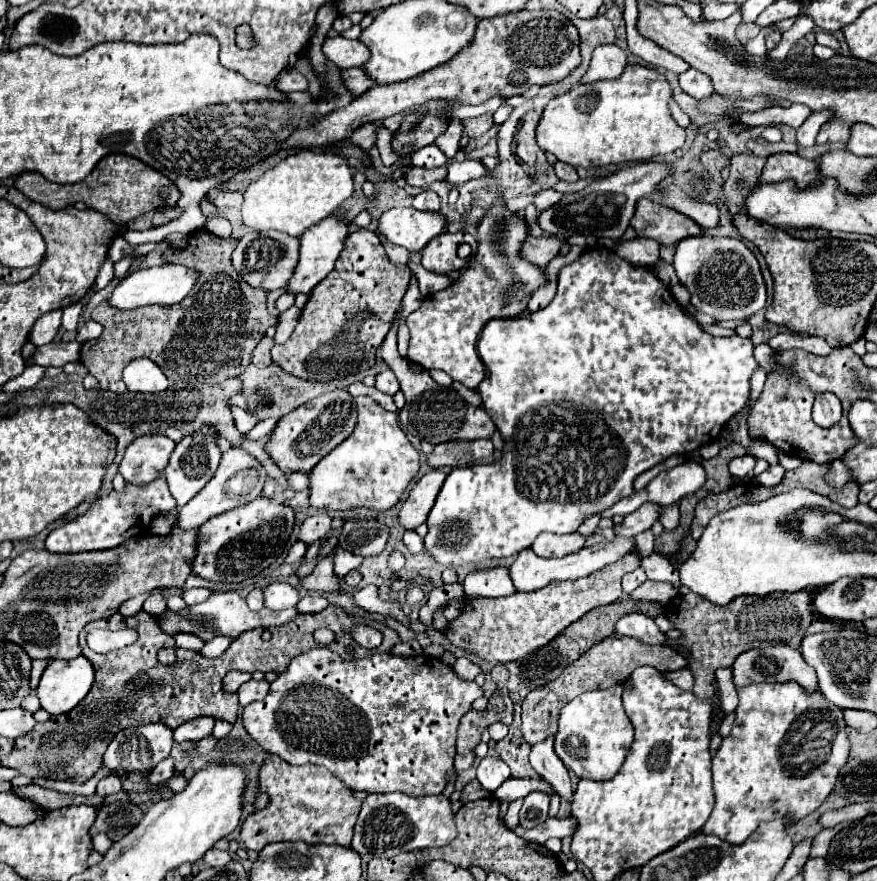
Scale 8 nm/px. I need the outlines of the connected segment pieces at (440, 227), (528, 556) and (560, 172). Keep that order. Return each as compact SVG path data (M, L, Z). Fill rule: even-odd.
M390 208L382 212L378 230L394 244L410 252L420 252L432 238L448 228L440 212L420 212L416 208Z
M614 536L612 540L600 538L600 540L592 540L584 546L584 550L580 550L580 554L570 554L568 558L540 558L536 556L530 548L522 550L516 558L516 562L510 566L510 574L512 574L512 582L516 586L516 590L520 592L532 592L538 588L544 588L548 582L552 580L578 580L584 578L608 564L618 562L620 558L624 558L626 554L636 550L636 540L634 538L624 538L624 536Z
M556 162L556 164L554 164L554 170L556 170L556 176L558 176L560 180L566 180L566 182L576 182L576 180L578 180L576 168L574 168L574 166L570 166L570 164Z

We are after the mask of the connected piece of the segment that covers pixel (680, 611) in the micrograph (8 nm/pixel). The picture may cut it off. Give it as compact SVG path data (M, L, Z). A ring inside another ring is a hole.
M808 590L792 592L792 594L766 594L764 598L734 598L728 602L728 606L716 606L702 598L702 628L698 630L696 624L692 628L686 628L688 618L696 620L696 616L686 614L686 610L692 610L692 606L686 606L686 598L692 596L676 596L666 606L666 616L674 624L676 630L680 630L680 638L668 640L663 643L678 650L684 648L690 652L688 656L688 670L694 676L694 688L692 692L698 698L708 698L714 694L714 672L718 668L730 668L734 660L752 648L770 648L774 644L788 644L792 648L800 648L802 638L806 636L806 628L812 624L812 598Z

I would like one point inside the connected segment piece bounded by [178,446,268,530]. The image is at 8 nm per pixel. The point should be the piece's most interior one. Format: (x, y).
(241, 477)

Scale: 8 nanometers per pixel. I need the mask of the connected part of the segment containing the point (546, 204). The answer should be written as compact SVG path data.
M552 188L540 190L538 194L534 194L534 204L536 204L538 210L548 210L548 208L552 208L554 204L558 204L560 200L562 200L562 194L556 192L556 190L552 190Z

